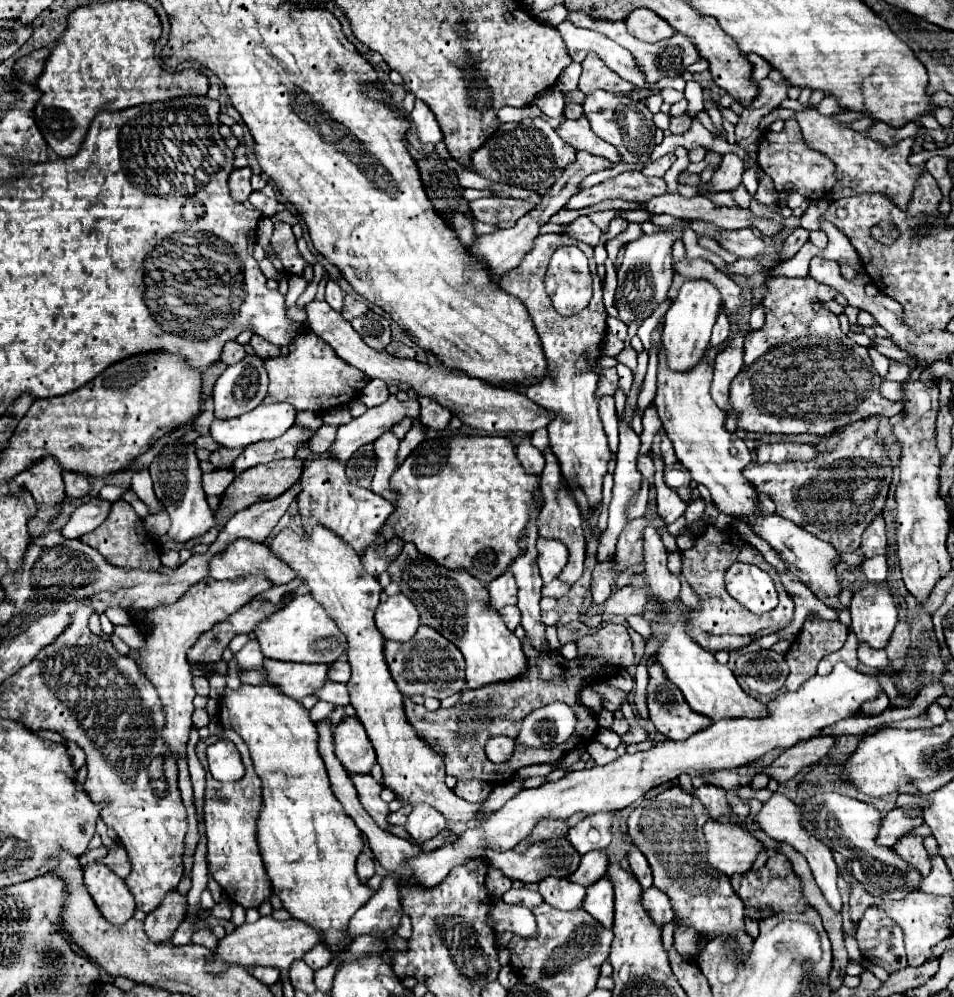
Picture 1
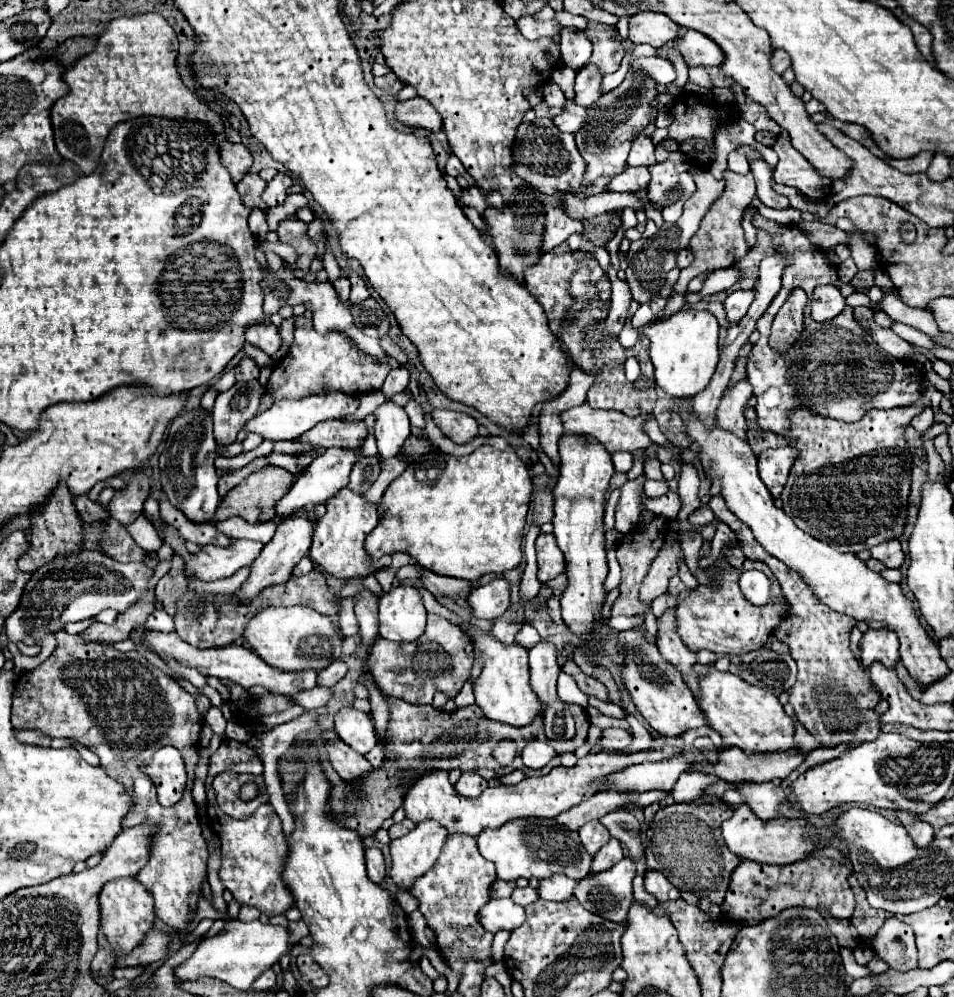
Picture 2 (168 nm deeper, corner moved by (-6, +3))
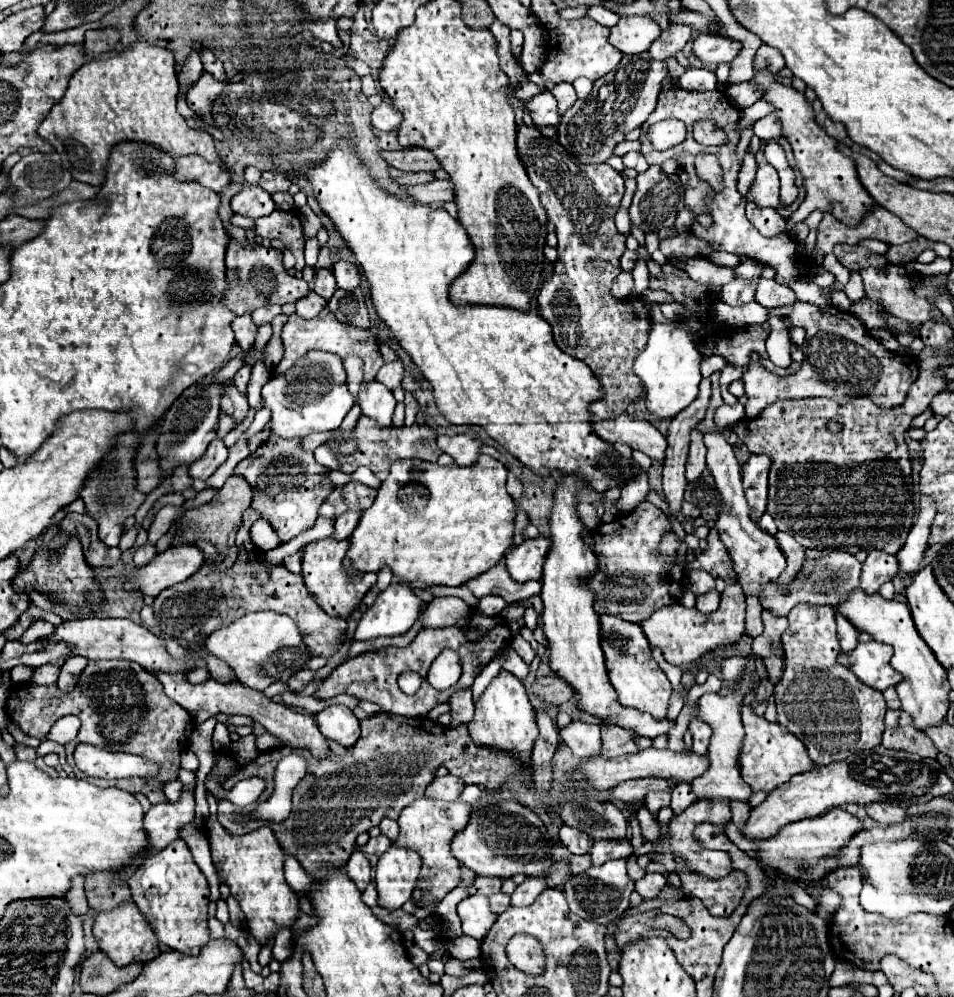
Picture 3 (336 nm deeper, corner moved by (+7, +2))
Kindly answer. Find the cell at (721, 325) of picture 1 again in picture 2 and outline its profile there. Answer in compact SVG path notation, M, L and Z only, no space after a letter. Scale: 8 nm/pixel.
M733 291L725 299L725 315L729 323L737 323L749 309L753 301L753 291Z

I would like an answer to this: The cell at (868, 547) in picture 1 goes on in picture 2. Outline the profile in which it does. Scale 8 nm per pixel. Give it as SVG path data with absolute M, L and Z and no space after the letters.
M889 539L889 541L883 541L879 545L875 545L871 549L871 555L879 561L883 561L887 567L901 567L903 559L905 559L905 553L901 549L901 543L897 539Z

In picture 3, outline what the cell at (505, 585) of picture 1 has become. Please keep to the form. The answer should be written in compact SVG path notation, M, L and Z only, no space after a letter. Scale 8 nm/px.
M434 598L428 602L422 622L422 628L446 628L456 624L462 618L468 618L474 608L460 598Z

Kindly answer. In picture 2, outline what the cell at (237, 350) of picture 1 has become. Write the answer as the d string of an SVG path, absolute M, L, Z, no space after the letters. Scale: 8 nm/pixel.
M247 355L239 361L239 365L235 369L237 369L237 379L239 381L251 381L251 379L257 379L259 377L257 363L251 357L247 357Z

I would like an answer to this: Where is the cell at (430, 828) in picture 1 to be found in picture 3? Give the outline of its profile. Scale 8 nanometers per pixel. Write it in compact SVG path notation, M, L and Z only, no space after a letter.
M390 846L376 866L376 890L378 890L378 906L394 912L404 906L412 898L412 890L416 888L416 878L420 872L420 856L414 850Z

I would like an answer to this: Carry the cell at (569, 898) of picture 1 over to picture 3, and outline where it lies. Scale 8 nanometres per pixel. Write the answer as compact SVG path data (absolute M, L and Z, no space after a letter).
M526 878L510 896L510 906L530 906L536 896L546 890L546 882L538 878Z

